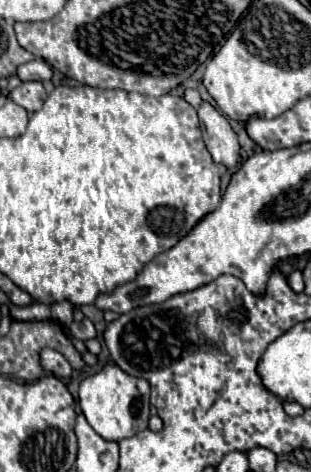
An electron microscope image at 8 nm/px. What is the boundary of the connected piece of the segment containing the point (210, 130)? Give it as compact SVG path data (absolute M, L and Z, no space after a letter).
M202 102L202 106L198 108L198 118L200 118L200 126L206 132L202 136L204 136L206 148L212 154L212 158L228 168L238 166L240 144L228 124L228 120L208 102Z

